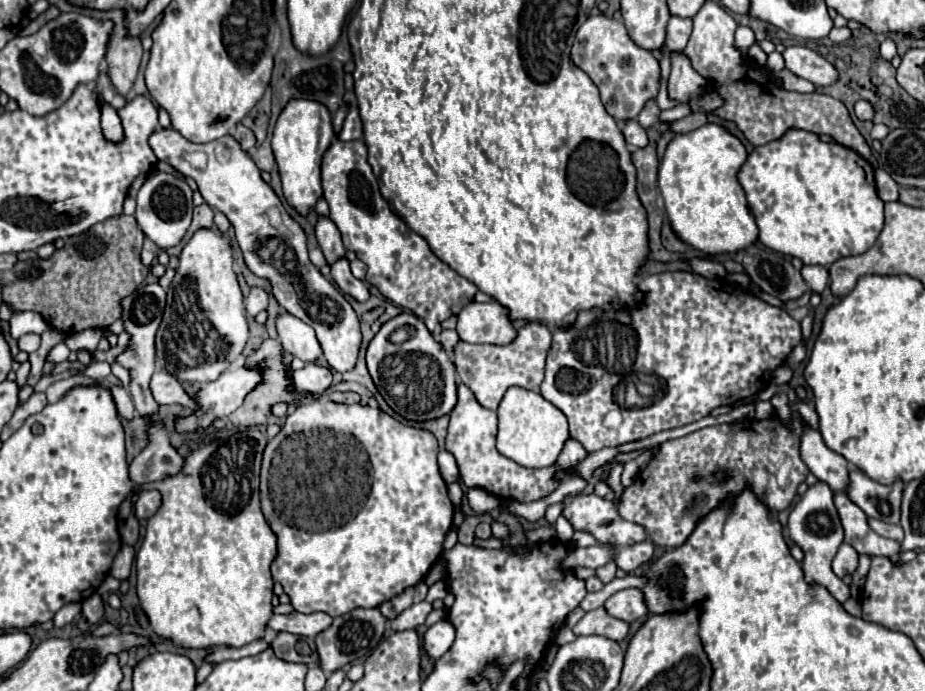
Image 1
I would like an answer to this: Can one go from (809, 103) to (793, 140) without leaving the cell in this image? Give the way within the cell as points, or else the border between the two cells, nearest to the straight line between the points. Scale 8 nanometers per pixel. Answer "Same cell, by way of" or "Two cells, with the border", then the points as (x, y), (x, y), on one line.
Two cells, with the border (756, 146), (766, 145), (766, 143), (781, 139), (792, 129), (801, 129), (802, 131), (815, 133), (824, 139), (836, 142)

